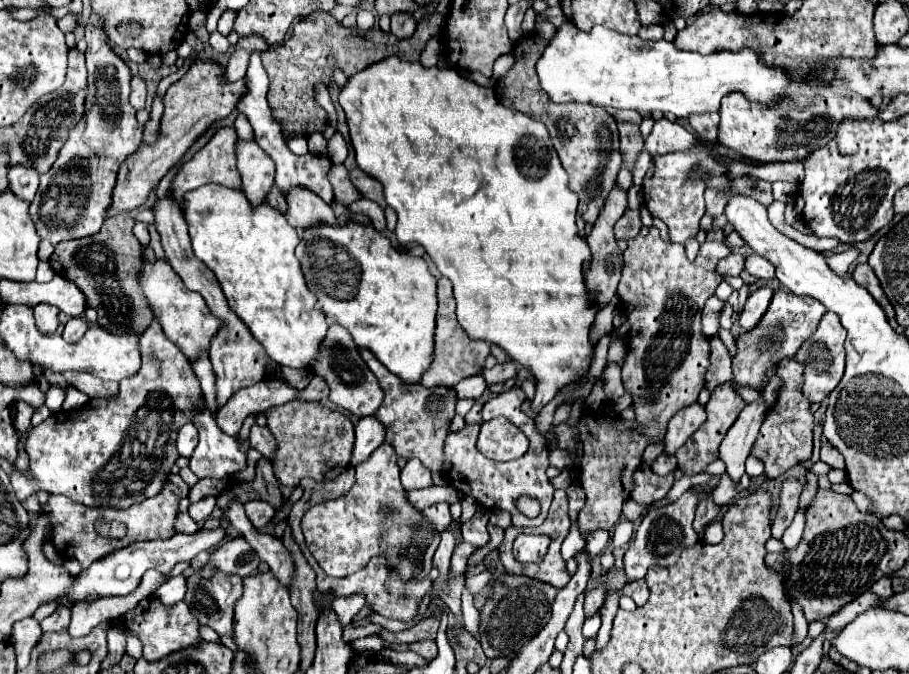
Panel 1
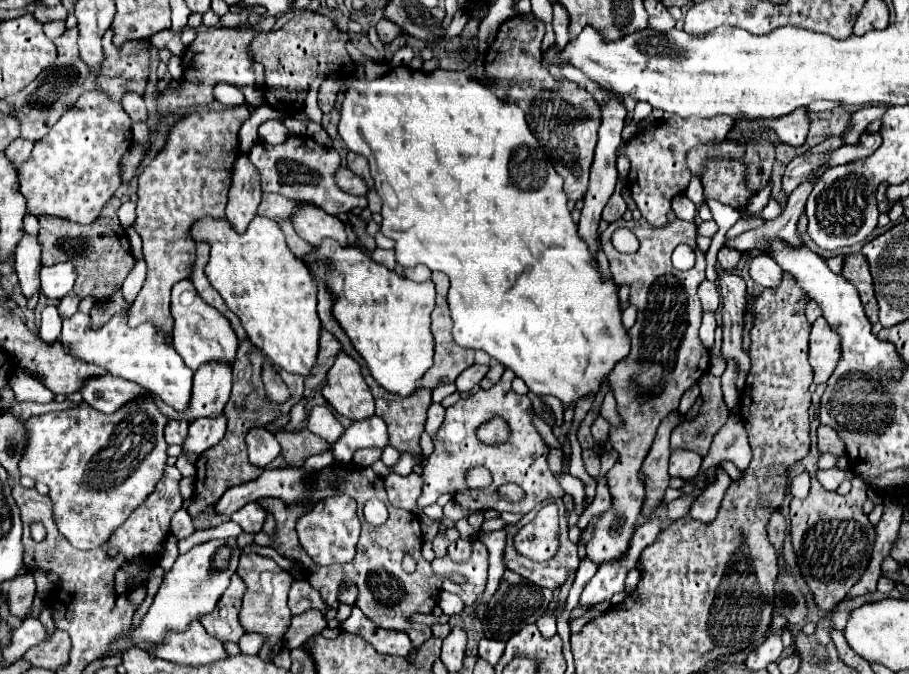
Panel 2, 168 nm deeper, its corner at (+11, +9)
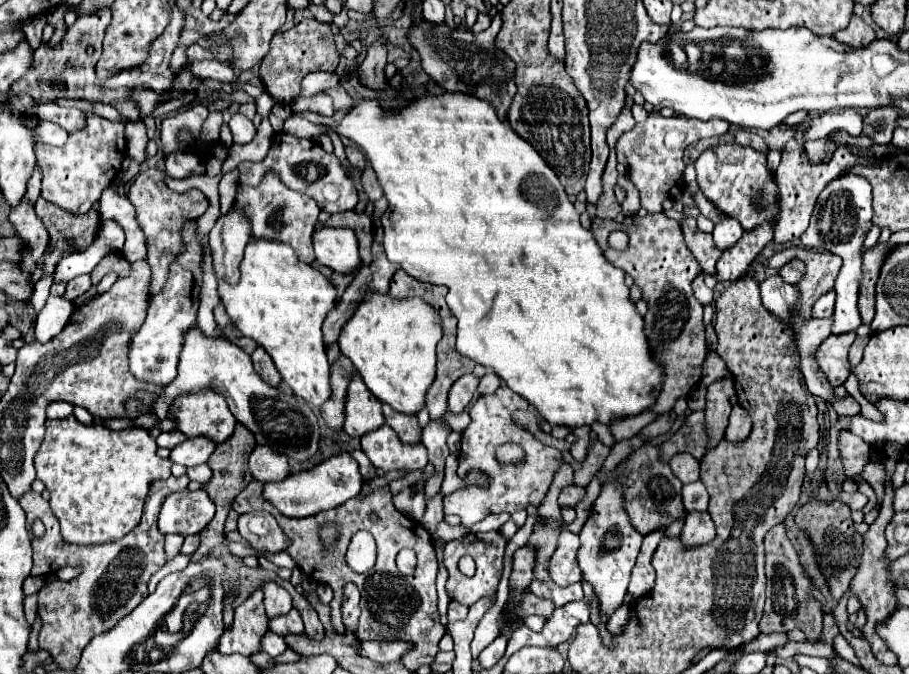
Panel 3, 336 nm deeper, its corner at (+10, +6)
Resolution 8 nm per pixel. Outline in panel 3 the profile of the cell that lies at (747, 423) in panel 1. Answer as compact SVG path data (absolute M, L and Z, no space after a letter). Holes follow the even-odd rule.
M687 513L683 531L679 535L681 545L685 549L693 549L699 545L705 545L715 537L715 525L709 513Z

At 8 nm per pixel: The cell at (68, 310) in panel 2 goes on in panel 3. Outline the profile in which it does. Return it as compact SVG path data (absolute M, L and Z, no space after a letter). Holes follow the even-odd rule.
M79 275L79 277L75 277L75 279L67 285L65 299L67 299L67 301L75 301L75 299L81 297L83 293L87 293L89 287L91 287L91 277L89 277L89 275Z

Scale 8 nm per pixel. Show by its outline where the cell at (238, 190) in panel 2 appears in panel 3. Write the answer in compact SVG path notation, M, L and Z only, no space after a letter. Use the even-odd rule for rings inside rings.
M229 213L227 217L217 219L209 233L209 247L217 281L227 281L231 285L239 281L239 263L249 239L251 225L243 213Z

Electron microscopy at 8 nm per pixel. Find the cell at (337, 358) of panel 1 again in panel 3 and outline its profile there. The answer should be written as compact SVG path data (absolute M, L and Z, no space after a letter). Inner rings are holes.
M355 375L349 383L347 407L345 407L345 433L349 437L363 437L369 431L379 429L385 423L381 403L367 393L363 379Z

